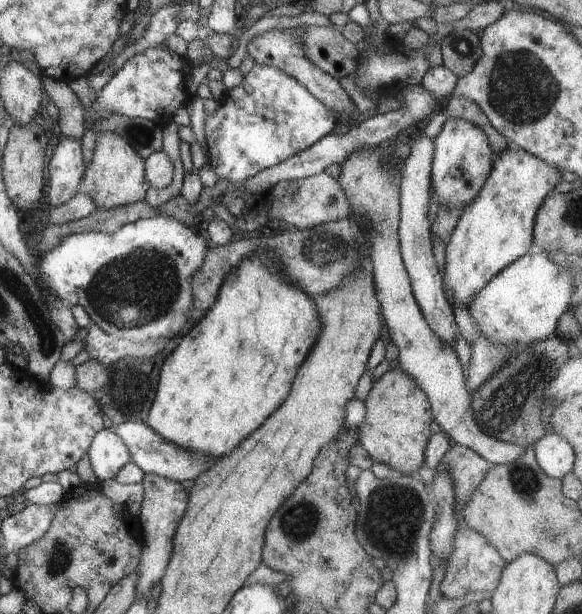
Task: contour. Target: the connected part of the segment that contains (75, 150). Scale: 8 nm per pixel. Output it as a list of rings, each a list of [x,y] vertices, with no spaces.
[[[62,136],[48,162],[44,198],[50,206],[62,206],[81,191],[81,182],[87,170],[84,164],[81,139]]]

